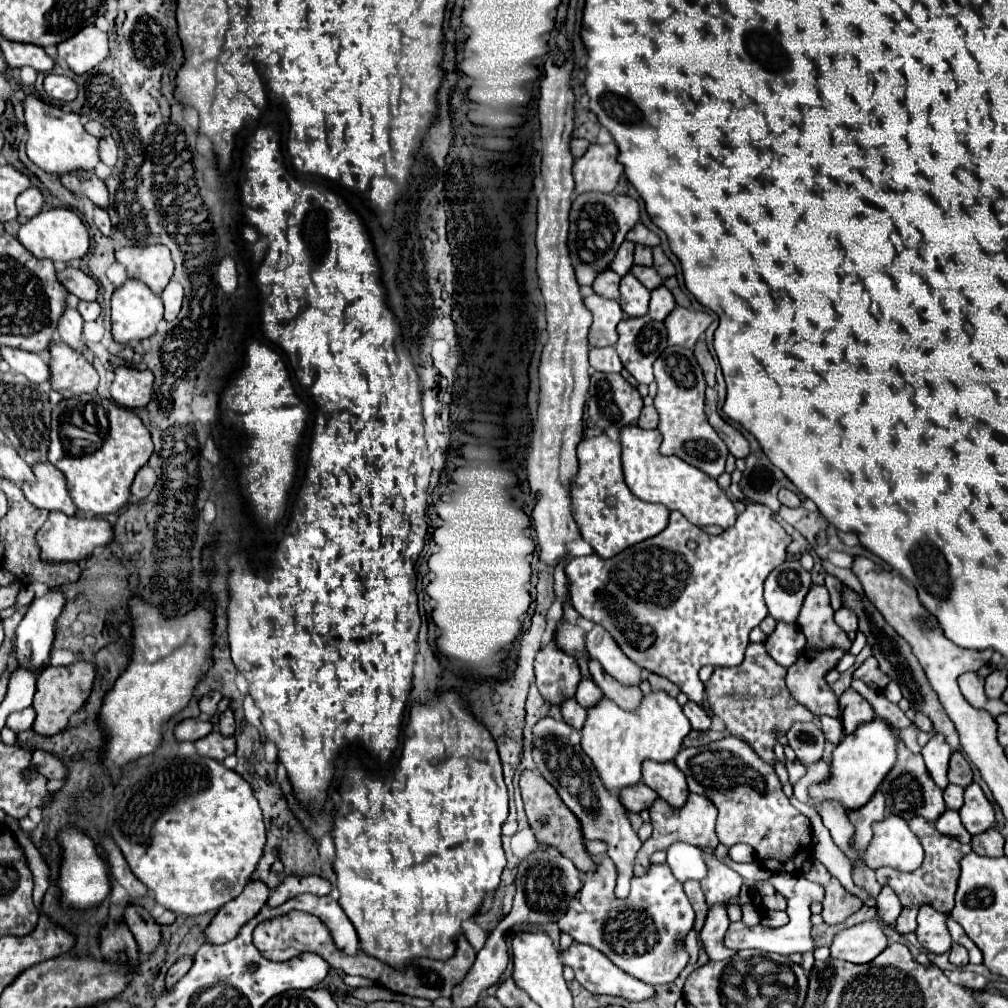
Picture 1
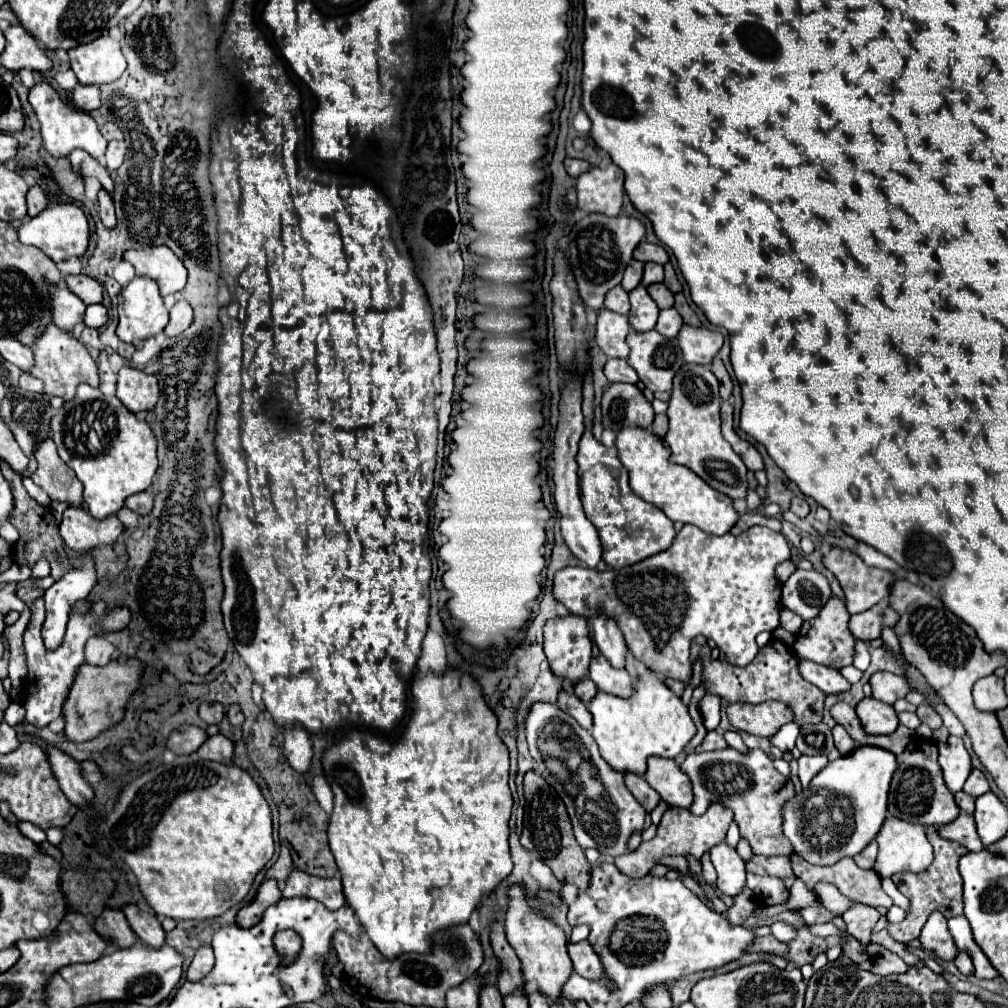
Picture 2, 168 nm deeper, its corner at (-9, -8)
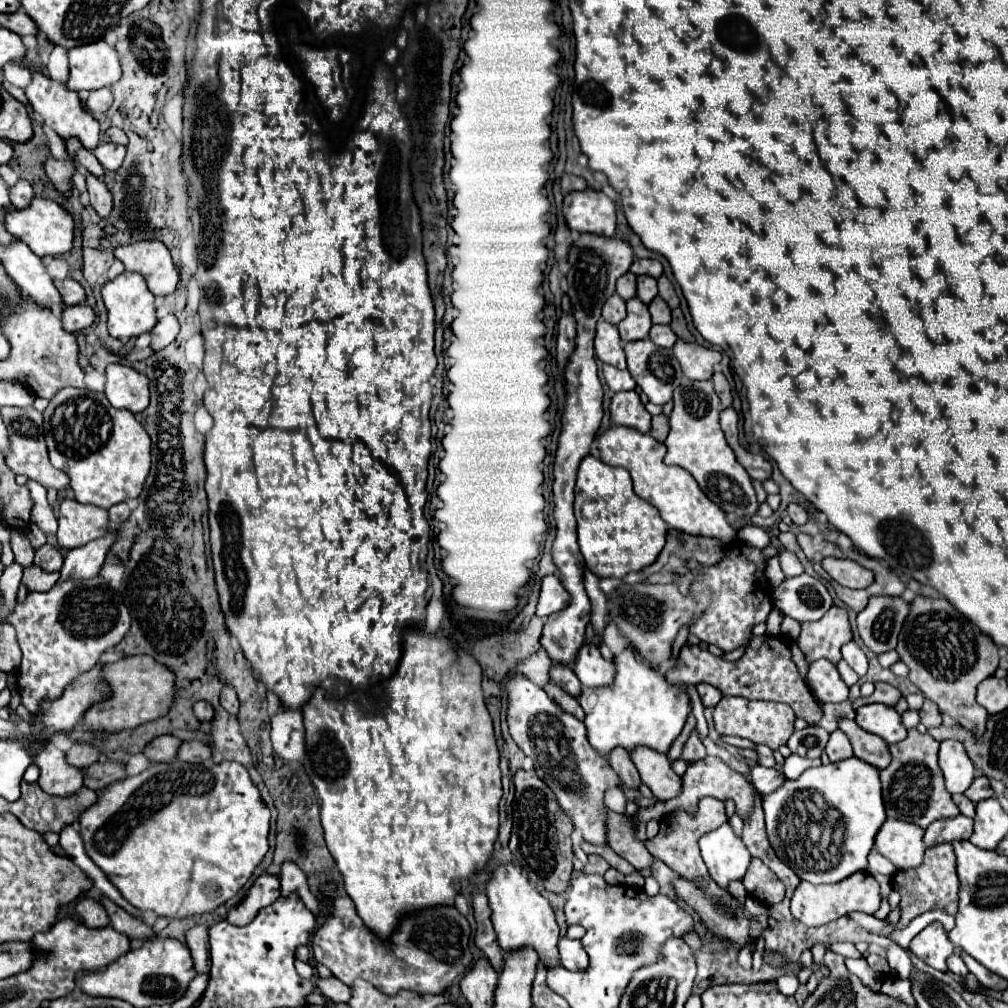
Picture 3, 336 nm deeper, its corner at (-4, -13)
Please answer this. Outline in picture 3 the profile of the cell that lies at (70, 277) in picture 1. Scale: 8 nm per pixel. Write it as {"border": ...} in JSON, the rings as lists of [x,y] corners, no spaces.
{"border":[[[64,279],[64,281],[54,281],[56,289],[60,291],[62,303],[64,305],[78,305],[84,301],[84,289],[80,283],[76,283],[74,279]]]}

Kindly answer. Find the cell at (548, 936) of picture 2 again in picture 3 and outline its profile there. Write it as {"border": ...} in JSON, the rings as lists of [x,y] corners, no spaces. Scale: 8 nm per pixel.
{"border":[[[506,863],[498,865],[492,871],[492,877],[486,885],[486,897],[488,905],[492,909],[492,925],[498,935],[498,945],[504,951],[516,951],[522,947],[534,947],[540,955],[540,961],[546,967],[558,965],[558,925],[554,919],[554,911],[546,897],[542,897],[528,881],[528,877],[522,873],[520,867]]]}

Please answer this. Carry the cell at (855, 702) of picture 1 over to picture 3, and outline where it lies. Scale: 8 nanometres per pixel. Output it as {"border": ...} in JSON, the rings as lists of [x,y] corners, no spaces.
{"border":[[[864,705],[856,711],[856,723],[872,735],[878,735],[886,743],[906,739],[906,729],[894,707],[888,705]]]}

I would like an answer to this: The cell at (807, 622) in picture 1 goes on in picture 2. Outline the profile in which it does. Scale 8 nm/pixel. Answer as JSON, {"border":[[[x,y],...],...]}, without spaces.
{"border":[[[833,596],[821,608],[817,618],[803,622],[803,626],[801,626],[799,634],[797,634],[797,640],[793,644],[795,652],[801,658],[809,658],[809,660],[813,660],[817,664],[825,664],[829,668],[839,670],[843,666],[849,666],[853,662],[853,654],[855,654],[855,638],[851,636],[851,632],[847,628],[847,622],[849,622],[849,612],[845,608],[845,602]]]}

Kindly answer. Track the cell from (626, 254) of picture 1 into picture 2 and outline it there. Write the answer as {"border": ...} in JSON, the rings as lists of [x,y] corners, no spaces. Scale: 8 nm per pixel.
{"border":[[[631,260],[627,270],[625,270],[621,286],[629,292],[629,290],[633,290],[633,288],[637,288],[641,284],[641,278],[643,278],[643,264],[637,262],[637,260]]]}

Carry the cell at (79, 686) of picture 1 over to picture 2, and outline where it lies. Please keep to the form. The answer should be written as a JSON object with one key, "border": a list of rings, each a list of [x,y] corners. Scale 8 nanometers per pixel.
{"border":[[[111,660],[105,666],[81,664],[73,680],[73,688],[69,688],[61,710],[65,718],[65,738],[69,738],[71,742],[87,742],[109,726],[113,726],[115,722],[119,722],[123,718],[129,694],[139,686],[141,668],[143,664],[139,660],[129,660],[125,666],[117,660]]]}

